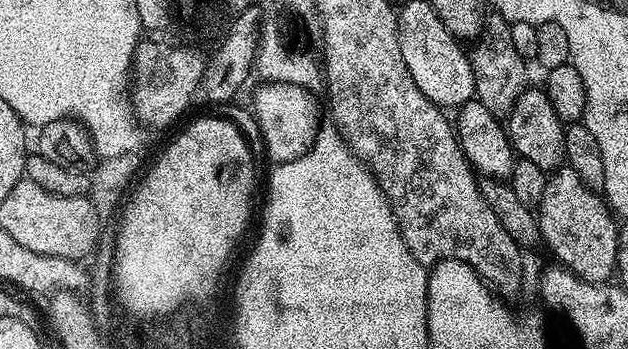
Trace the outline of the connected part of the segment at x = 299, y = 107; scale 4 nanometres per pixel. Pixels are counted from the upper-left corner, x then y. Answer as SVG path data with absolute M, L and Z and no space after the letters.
M265 81L253 95L253 115L257 118L257 127L265 138L265 147L277 163L286 163L295 157L307 154L317 138L317 103L313 100L312 90L291 85Z

